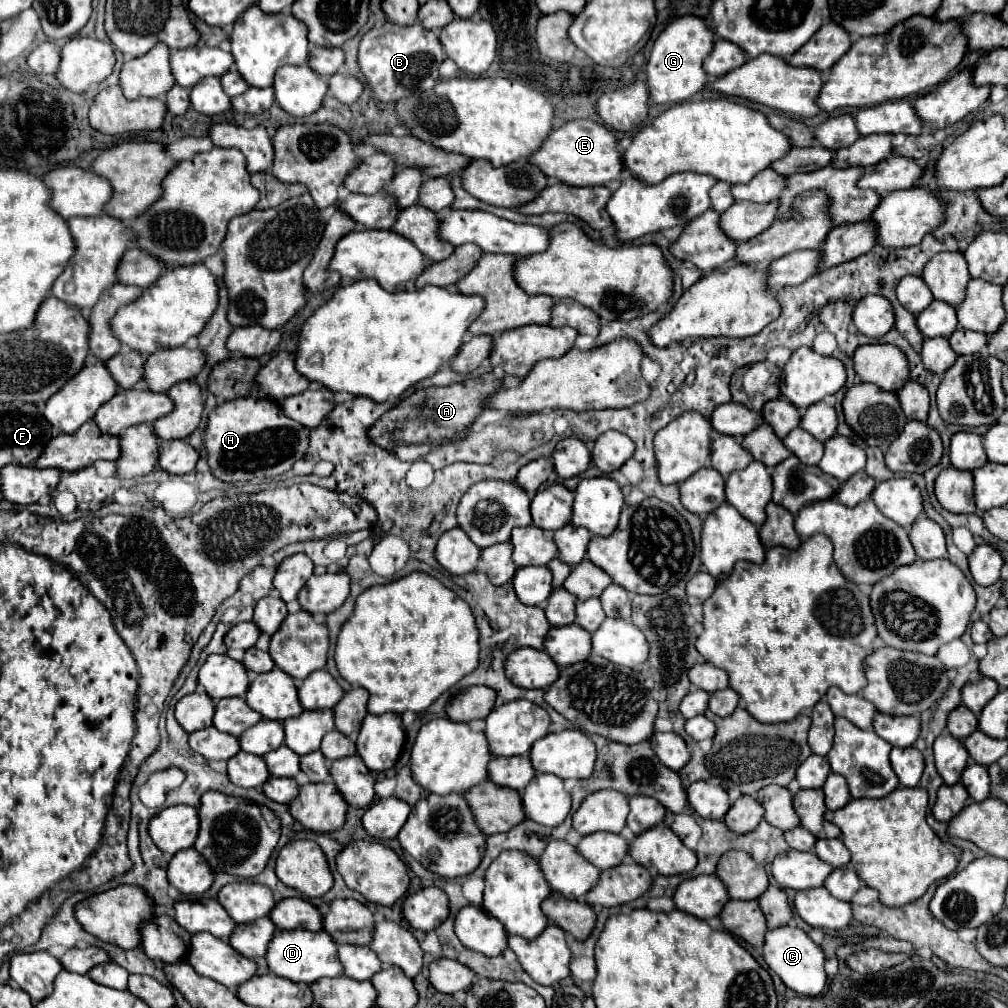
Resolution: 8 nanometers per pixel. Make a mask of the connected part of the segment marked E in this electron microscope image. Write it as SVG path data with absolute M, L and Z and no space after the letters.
M575 119L549 131L545 143L541 143L541 147L529 155L527 161L533 163L533 167L541 167L547 177L555 177L557 181L569 183L571 187L605 185L623 173L621 153L615 149L615 145L617 139L607 127L589 119Z

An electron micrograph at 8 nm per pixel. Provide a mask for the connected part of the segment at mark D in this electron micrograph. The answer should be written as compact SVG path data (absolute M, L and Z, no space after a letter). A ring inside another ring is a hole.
M295 929L295 931L277 931L273 941L269 943L267 955L265 955L271 973L279 977L287 977L295 983L315 983L321 977L339 977L343 973L341 961L337 959L337 945L333 937L327 931L307 931L307 929Z

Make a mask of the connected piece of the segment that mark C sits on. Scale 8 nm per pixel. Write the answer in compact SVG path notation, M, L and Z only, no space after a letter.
M781 927L781 929L771 929L767 931L765 937L765 947L763 947L763 957L767 965L783 979L783 983L797 991L799 995L809 995L815 997L825 989L827 983L827 973L823 969L825 963L825 953L819 945L813 943L813 939L799 927Z

